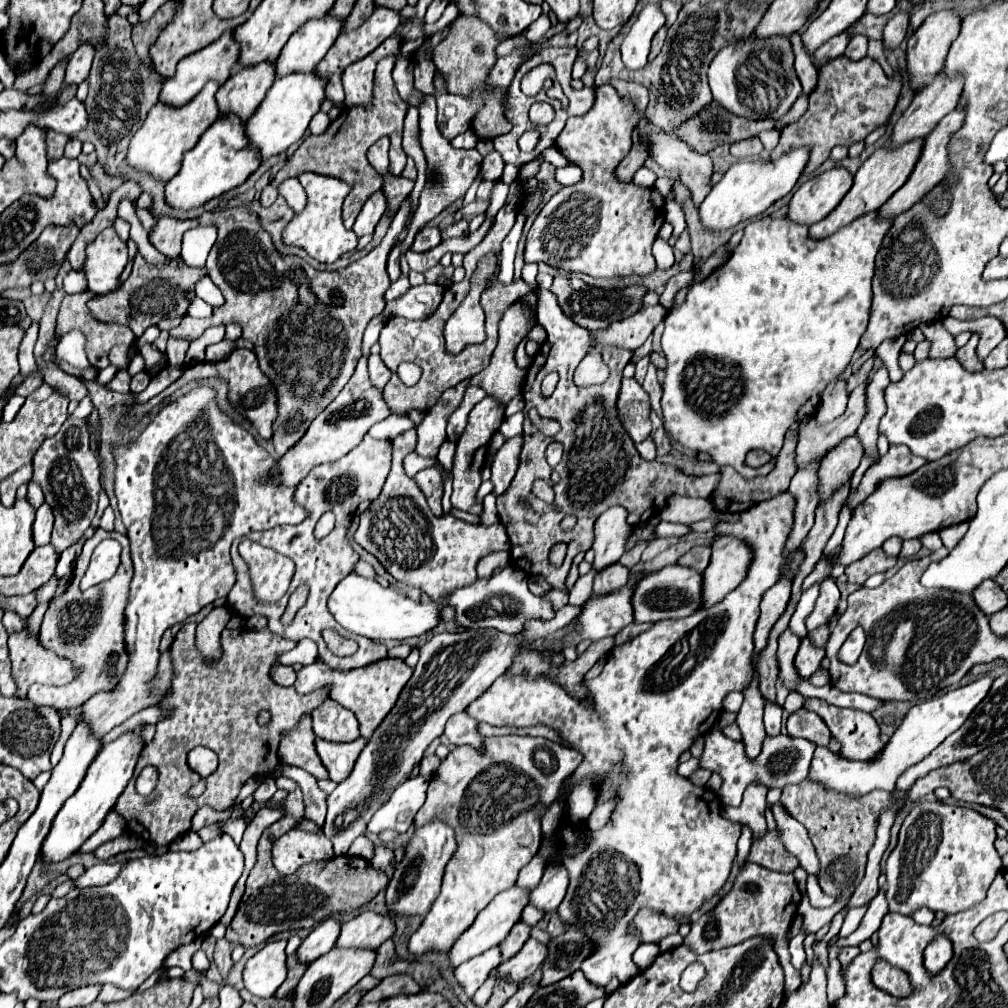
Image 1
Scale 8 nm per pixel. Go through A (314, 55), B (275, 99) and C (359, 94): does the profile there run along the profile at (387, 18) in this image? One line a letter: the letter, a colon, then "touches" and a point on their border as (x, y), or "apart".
A: touches (328, 49)
B: touches (327, 81)
C: touches (356, 61)

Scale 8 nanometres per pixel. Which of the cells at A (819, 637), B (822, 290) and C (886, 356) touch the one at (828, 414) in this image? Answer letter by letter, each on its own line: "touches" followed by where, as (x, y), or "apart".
A: apart
B: touches (821, 392)
C: apart

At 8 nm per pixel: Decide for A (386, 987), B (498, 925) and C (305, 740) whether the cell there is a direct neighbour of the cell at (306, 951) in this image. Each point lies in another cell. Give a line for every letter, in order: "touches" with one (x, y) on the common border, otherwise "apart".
A: apart
B: apart
C: apart

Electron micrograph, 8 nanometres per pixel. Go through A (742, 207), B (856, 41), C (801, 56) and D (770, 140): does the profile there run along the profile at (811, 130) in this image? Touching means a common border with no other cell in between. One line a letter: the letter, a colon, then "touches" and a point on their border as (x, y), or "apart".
A: touches (792, 149)
B: touches (853, 59)
C: touches (815, 84)
D: touches (776, 145)

